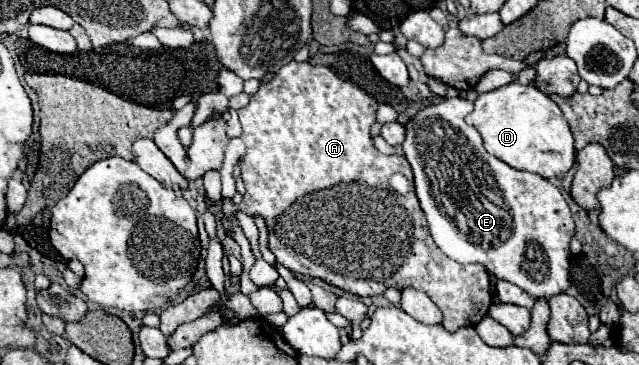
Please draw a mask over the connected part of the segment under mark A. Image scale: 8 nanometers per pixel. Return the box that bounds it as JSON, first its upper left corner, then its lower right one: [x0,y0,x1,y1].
[221,60,491,330]

